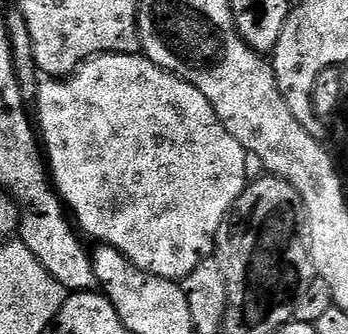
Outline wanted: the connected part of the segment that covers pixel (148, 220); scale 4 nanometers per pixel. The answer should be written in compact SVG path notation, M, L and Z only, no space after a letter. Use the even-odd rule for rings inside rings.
M96 54L69 77L42 81L37 87L35 101L35 130L43 147L43 158L47 163L52 189L67 207L76 229L86 239L94 238L94 243L115 248L143 272L174 280L184 280L203 259L214 253L219 228L227 221L230 210L246 188L250 177L250 159L243 144L239 144L239 140L235 140L235 136L231 136L231 132L221 126L220 120L215 116L215 108L207 104L207 96L203 96L199 88L184 82L176 74L168 74L141 54Z

